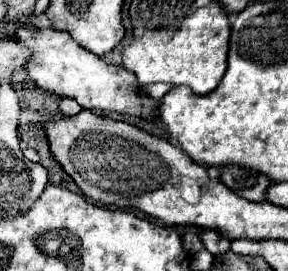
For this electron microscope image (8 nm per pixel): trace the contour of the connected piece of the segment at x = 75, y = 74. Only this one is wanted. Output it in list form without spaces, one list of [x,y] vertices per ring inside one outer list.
[[[22,27],[20,31],[16,31],[16,39],[32,51],[24,69],[42,91],[54,93],[58,97],[72,97],[84,109],[130,113],[142,119],[156,117],[156,111],[144,111],[140,103],[142,91],[136,83],[136,77],[130,71],[126,71],[124,67],[110,65],[98,55],[86,51],[84,47],[78,47],[78,43],[70,39],[70,33],[58,29]]]

